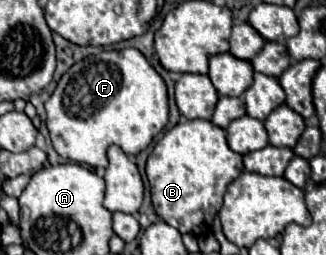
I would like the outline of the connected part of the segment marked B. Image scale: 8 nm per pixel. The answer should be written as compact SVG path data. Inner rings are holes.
M186 120L176 124L154 146L146 162L156 216L182 234L192 232L194 236L206 236L222 206L228 184L234 182L242 170L242 156L230 150L222 128L214 126L210 120Z

